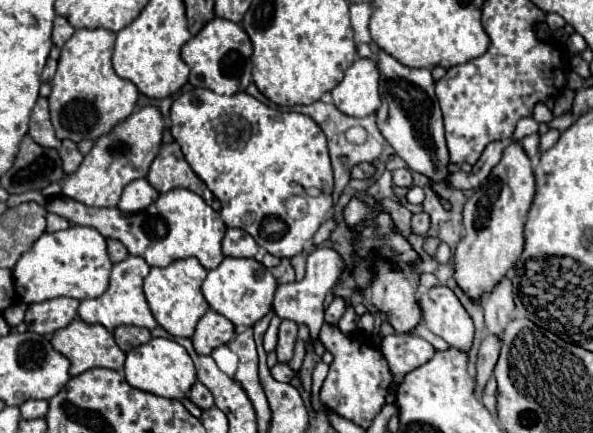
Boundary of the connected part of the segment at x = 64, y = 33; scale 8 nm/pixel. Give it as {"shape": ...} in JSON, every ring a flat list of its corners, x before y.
{"shape":[[55,17,55,23,53,23,53,45,55,47,63,47,65,41,71,39,73,33,75,29,63,17]]}

